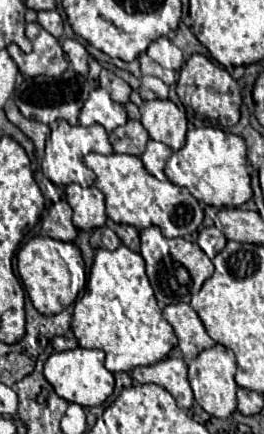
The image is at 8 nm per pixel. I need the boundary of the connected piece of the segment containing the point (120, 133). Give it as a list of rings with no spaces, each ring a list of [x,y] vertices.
[[[129,119],[125,125],[117,127],[109,133],[111,145],[117,153],[129,153],[129,155],[141,155],[145,151],[145,145],[149,141],[149,133],[139,121]]]

